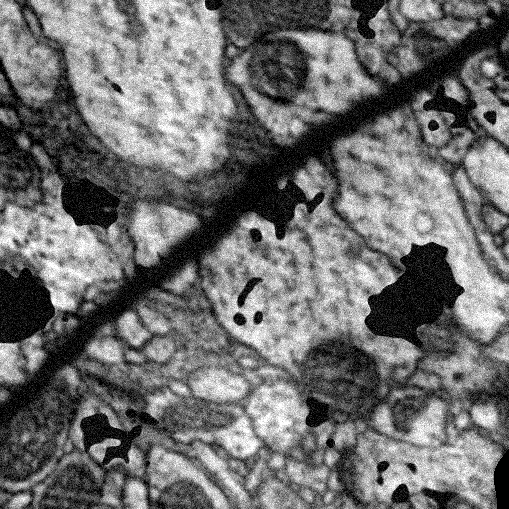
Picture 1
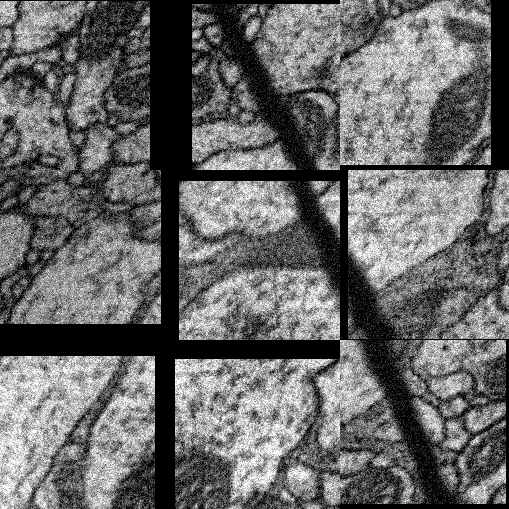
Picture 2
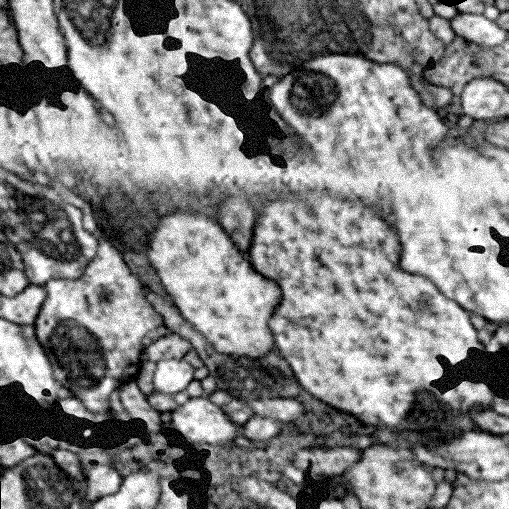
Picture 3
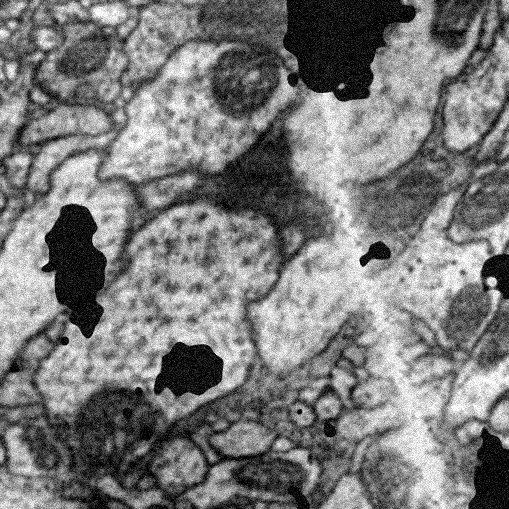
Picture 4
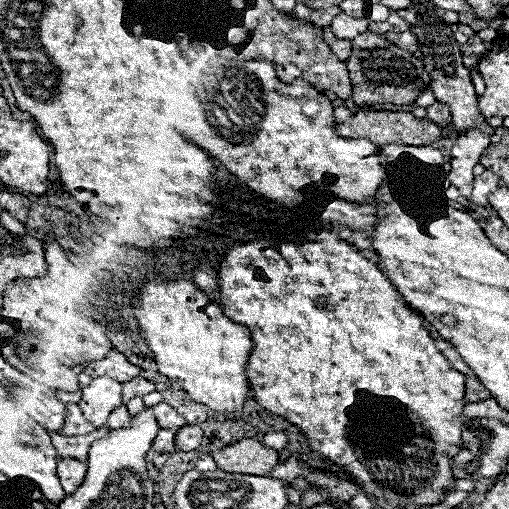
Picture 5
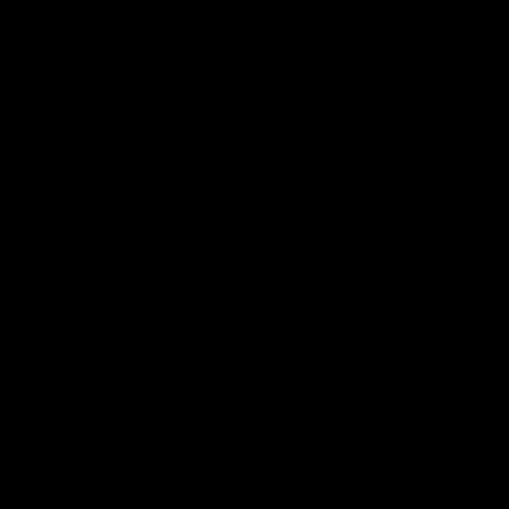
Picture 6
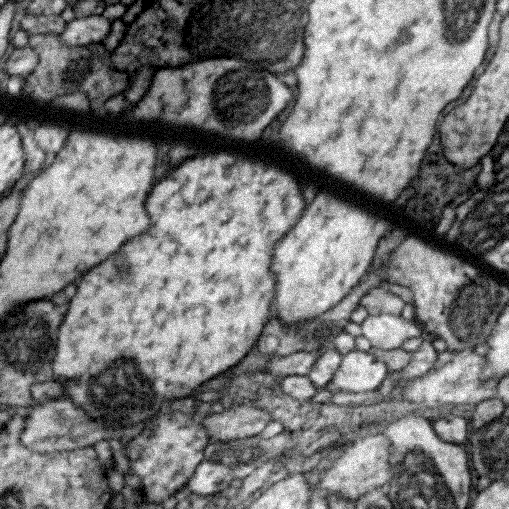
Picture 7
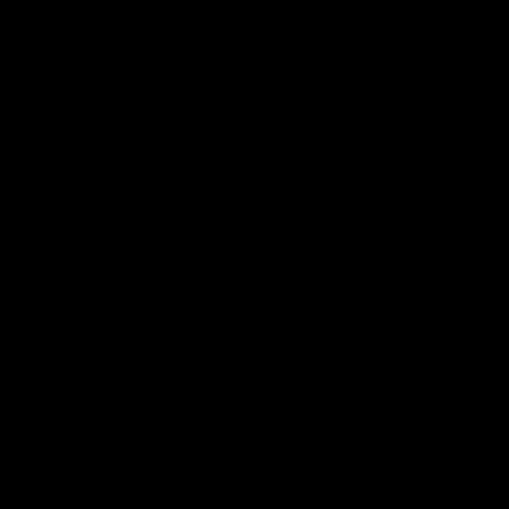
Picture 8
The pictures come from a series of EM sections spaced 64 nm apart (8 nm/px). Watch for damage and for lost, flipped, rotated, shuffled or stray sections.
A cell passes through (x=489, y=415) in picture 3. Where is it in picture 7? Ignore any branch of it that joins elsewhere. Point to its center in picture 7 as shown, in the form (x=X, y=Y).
(x=49, y=390)

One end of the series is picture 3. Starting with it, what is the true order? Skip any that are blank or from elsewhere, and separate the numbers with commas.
3, 7, 1, 4, 5, 2

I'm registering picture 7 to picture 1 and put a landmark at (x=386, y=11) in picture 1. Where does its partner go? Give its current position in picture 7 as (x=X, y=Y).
(x=126, y=37)

